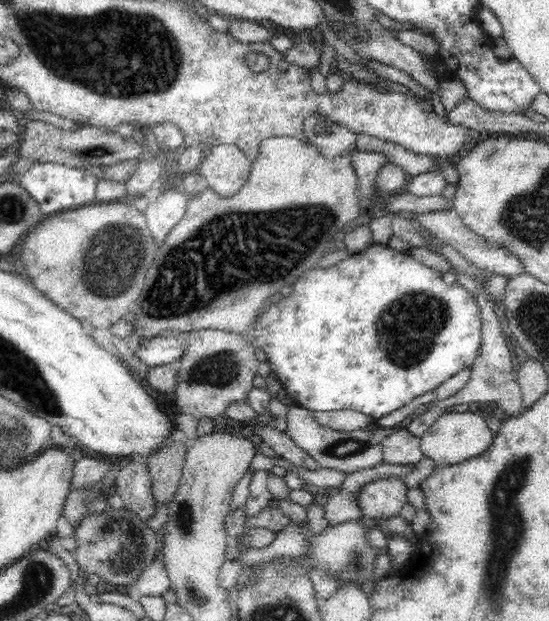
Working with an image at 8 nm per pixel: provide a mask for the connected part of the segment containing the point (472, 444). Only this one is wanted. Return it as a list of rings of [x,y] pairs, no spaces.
[[[446,411],[428,428],[421,437],[421,450],[431,459],[436,467],[451,466],[462,463],[467,459],[479,456],[492,443],[493,434],[488,430],[484,418],[478,414],[466,412]]]

